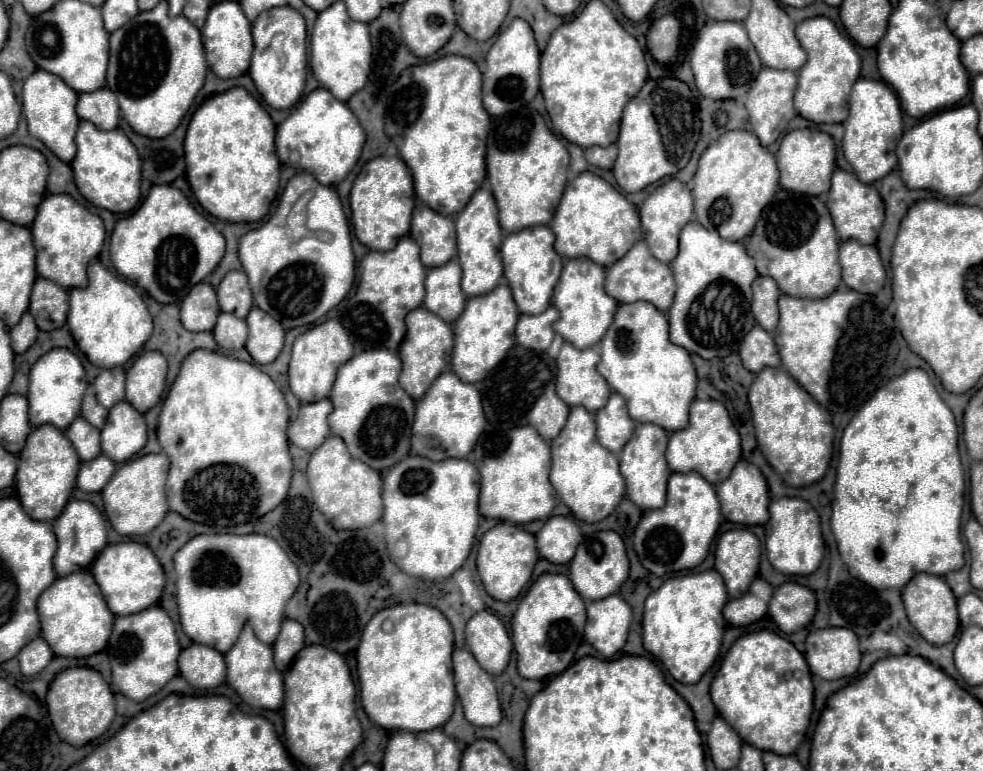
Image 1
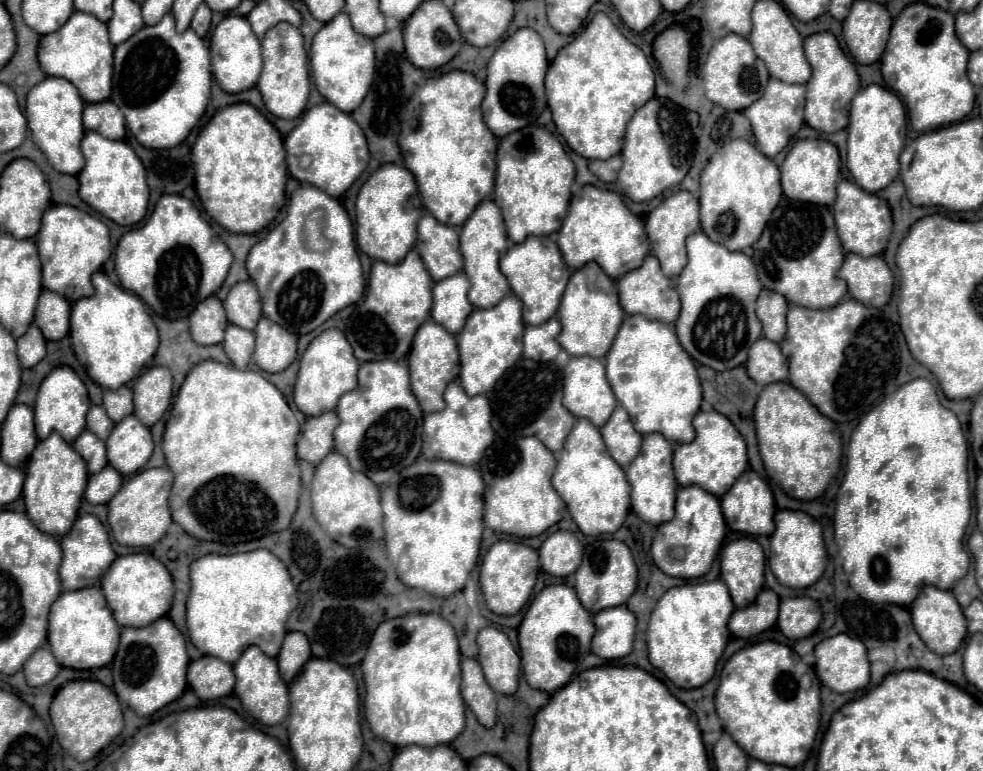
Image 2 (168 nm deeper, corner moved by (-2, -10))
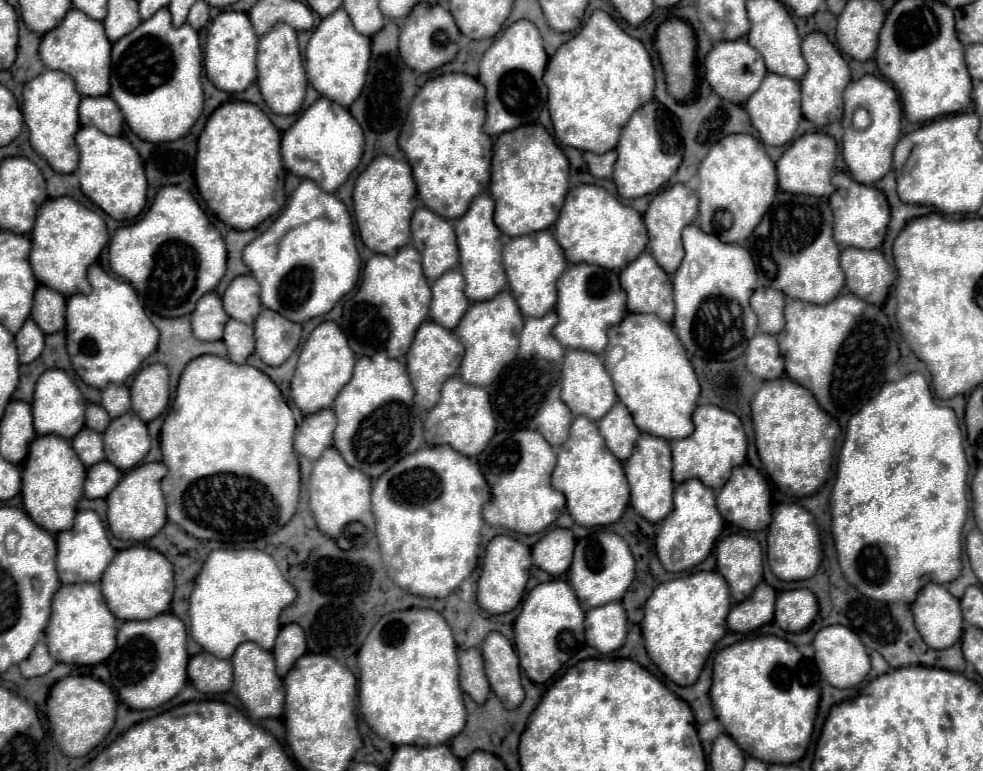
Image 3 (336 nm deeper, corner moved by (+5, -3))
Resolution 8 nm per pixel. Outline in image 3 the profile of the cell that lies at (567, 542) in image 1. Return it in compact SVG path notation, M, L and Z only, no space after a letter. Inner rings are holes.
M553 528L531 548L533 564L551 576L559 576L569 570L573 548L573 532L567 528Z

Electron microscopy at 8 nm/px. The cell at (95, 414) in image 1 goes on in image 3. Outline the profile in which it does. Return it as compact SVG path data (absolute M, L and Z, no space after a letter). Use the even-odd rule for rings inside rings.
M89 404L87 406L87 416L85 416L85 426L87 428L91 428L95 432L105 432L109 422L111 422L109 414L99 404Z

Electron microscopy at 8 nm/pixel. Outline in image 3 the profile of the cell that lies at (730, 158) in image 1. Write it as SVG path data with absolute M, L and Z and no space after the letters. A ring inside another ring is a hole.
M729 134L721 138L707 158L699 164L699 218L703 232L717 236L723 242L741 244L757 228L763 214L777 194L775 162L759 146L751 134Z

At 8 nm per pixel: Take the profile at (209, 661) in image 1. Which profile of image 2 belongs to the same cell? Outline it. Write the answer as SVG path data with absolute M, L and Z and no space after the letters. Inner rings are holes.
M200 657L188 667L188 685L202 699L220 699L232 693L232 667L216 657Z

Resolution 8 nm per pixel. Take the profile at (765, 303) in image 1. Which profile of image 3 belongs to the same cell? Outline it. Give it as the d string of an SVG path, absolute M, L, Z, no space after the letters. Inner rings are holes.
M757 288L751 296L751 308L759 318L759 332L779 334L785 326L783 308L785 308L785 294L777 292L775 288Z

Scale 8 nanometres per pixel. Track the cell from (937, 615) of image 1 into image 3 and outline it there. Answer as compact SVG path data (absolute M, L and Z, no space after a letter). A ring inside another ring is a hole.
M927 584L911 606L915 626L929 648L951 648L963 634L959 600L945 586Z

